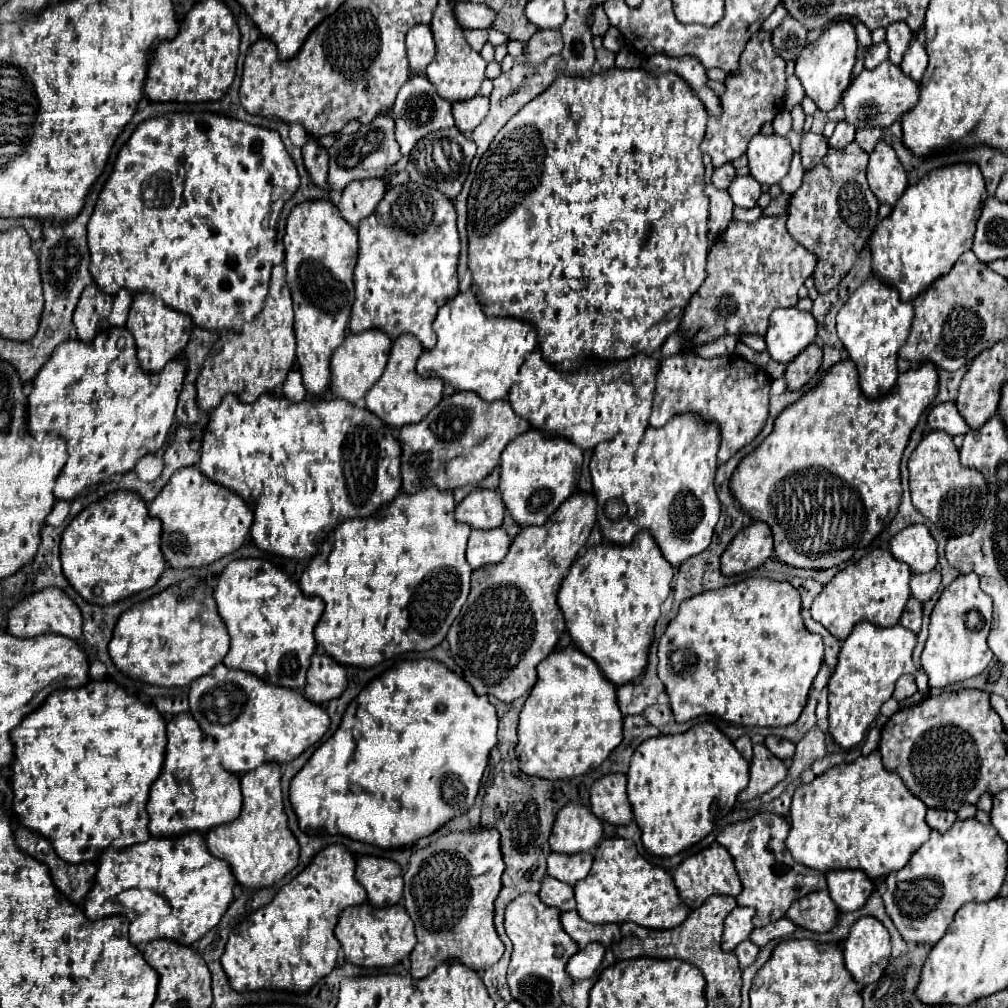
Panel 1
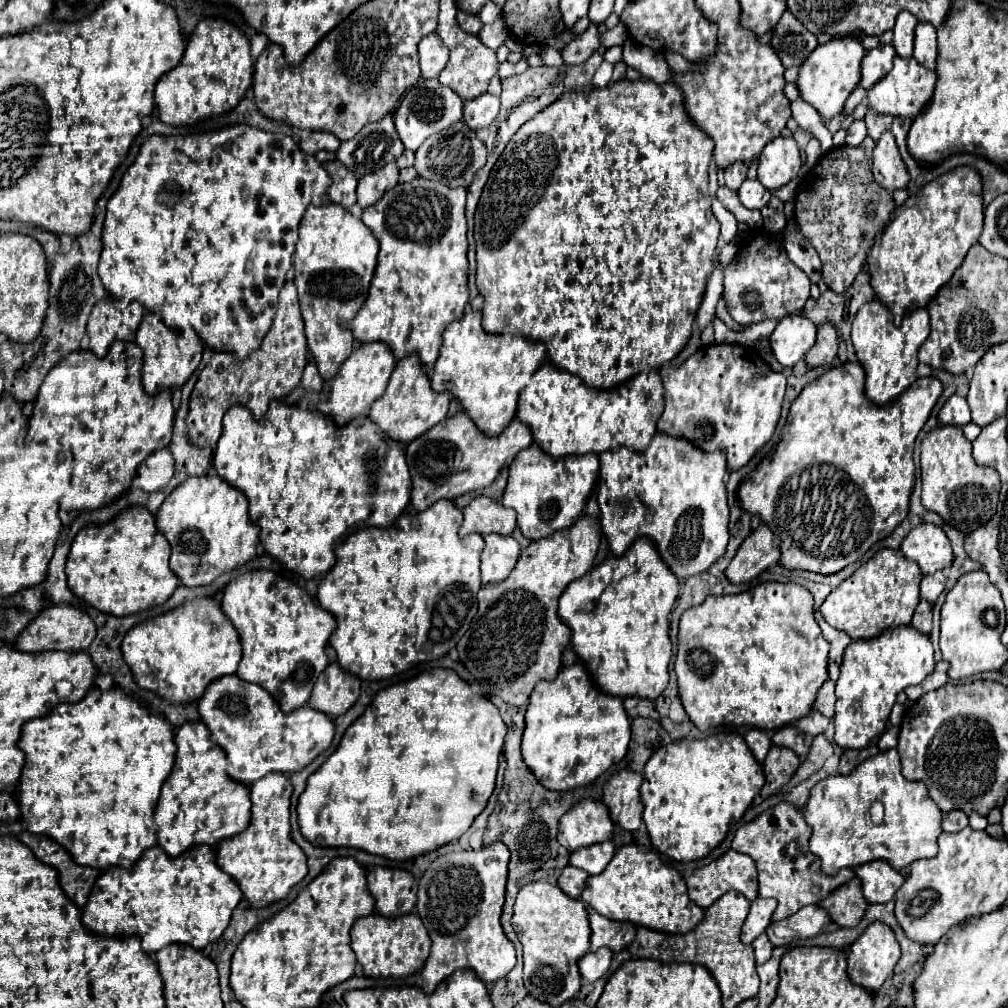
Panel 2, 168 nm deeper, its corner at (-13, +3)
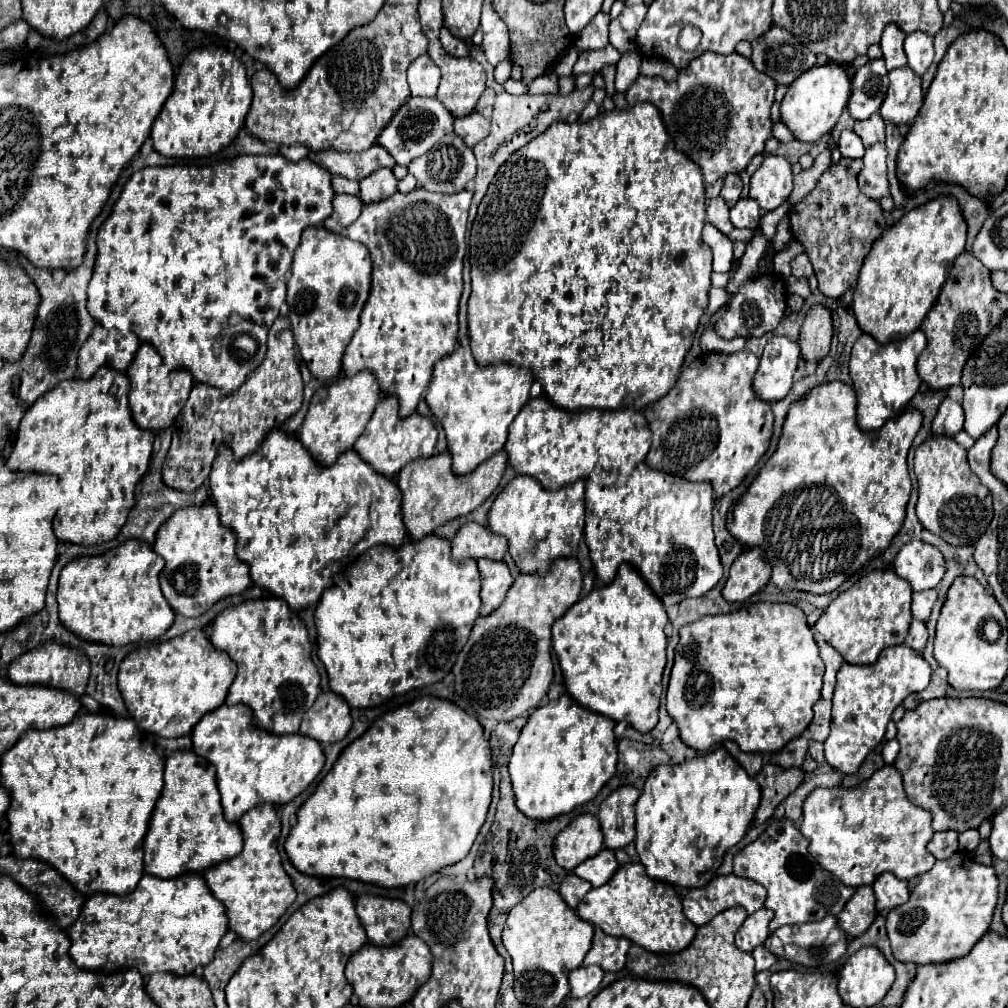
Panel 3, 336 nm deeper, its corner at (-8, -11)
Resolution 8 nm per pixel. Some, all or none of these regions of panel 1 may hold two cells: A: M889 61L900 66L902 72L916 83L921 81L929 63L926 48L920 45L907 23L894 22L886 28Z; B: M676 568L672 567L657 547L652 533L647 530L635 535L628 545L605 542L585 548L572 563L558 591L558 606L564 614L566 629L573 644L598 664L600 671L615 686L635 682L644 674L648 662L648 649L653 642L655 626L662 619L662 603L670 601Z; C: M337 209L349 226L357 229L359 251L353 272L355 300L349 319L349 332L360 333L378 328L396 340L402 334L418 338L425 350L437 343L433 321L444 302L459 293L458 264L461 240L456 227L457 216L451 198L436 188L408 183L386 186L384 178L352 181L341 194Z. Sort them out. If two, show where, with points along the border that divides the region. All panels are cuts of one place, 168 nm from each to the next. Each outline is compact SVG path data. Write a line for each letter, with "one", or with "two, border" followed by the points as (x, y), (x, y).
A: two, border (915, 38), (903, 54), (899, 65)
B: one
C: two, border (387, 186), (375, 208), (359, 223), (357, 228)

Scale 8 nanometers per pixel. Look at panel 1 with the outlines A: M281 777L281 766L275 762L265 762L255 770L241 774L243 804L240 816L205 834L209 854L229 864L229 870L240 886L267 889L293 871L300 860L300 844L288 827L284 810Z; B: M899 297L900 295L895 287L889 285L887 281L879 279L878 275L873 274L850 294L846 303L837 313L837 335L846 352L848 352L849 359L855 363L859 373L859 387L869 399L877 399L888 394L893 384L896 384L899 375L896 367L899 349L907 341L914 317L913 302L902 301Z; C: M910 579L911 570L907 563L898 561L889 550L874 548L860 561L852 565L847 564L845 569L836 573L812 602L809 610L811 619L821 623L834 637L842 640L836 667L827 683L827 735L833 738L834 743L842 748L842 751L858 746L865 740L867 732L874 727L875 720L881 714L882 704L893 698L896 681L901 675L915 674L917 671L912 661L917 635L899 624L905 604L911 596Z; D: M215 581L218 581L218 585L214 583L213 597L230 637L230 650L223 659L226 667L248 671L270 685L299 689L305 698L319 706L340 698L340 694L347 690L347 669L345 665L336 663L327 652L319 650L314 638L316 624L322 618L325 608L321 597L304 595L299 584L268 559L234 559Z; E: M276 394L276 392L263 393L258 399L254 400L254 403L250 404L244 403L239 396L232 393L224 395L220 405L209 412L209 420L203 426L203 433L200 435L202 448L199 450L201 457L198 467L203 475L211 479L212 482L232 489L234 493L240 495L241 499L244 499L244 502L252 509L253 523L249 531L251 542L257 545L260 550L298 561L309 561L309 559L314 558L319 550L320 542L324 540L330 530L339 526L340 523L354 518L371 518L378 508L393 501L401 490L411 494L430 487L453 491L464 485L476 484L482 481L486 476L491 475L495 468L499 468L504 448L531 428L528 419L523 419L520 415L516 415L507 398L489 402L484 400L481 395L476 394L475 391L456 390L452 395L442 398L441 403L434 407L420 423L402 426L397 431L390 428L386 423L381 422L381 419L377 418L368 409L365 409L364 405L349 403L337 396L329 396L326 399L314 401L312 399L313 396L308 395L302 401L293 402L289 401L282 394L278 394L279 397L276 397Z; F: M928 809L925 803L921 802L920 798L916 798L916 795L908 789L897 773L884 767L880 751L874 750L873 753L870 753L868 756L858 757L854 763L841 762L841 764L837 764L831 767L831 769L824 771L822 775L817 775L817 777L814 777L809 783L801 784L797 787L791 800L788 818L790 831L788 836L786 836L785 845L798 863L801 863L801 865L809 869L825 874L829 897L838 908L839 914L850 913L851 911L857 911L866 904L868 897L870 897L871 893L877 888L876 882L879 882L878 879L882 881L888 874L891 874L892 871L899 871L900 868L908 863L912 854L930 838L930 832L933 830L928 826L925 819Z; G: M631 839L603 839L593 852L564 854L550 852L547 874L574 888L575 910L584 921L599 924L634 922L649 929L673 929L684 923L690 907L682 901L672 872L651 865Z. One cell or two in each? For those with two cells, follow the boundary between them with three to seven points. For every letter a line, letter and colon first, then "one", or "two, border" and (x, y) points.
A: one
B: one
C: two, border (898, 624), (882, 626), (867, 620), (861, 620), (842, 641)
D: two, border (319, 650), (310, 657), (302, 690)
E: two, border (396, 431), (395, 435), (400, 445), (399, 470), (401, 489)
F: two, border (825, 874), (834, 869), (860, 869), (876, 881)
G: two, border (593, 852), (592, 864), (587, 874), (573, 886)

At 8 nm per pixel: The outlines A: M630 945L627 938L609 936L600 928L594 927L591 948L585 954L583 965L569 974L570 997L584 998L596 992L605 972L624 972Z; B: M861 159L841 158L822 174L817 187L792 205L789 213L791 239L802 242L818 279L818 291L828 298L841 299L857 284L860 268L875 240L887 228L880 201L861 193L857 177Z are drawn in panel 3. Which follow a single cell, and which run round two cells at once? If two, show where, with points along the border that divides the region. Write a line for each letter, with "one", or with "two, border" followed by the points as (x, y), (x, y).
A: two, border (582, 965), (595, 964), (606, 971)
B: one

